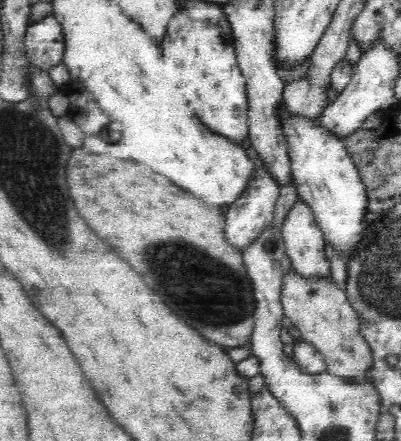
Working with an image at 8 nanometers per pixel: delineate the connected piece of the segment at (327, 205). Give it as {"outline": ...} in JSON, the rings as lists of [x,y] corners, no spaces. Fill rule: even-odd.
{"outline":[[[282,99],[278,107],[280,126],[287,140],[291,176],[299,199],[312,210],[316,223],[326,243],[341,256],[351,257],[359,241],[370,213],[366,211],[366,190],[360,180],[358,168],[352,163],[343,138],[326,129],[320,117],[294,115]]]}

